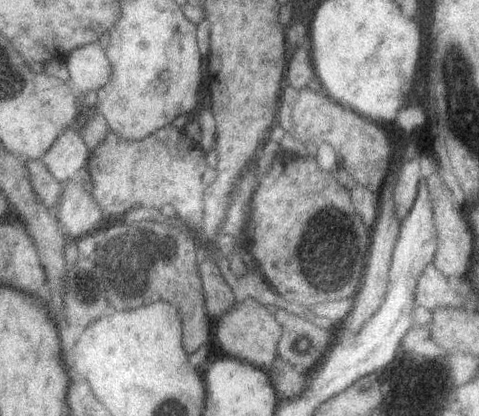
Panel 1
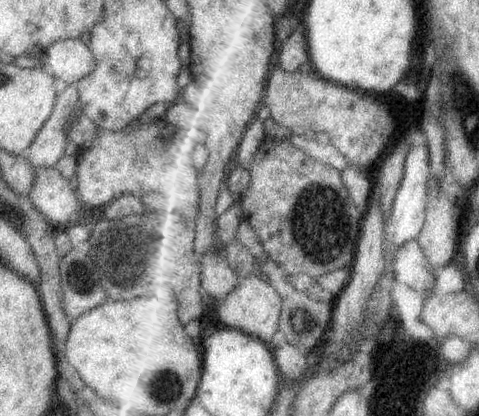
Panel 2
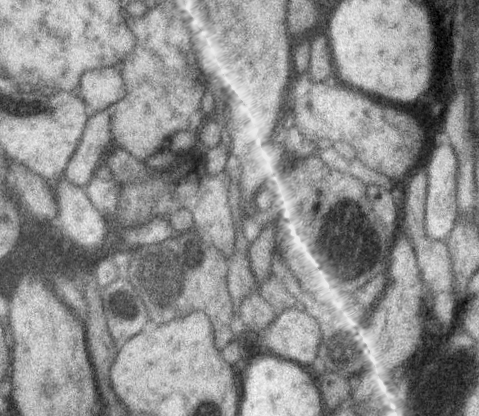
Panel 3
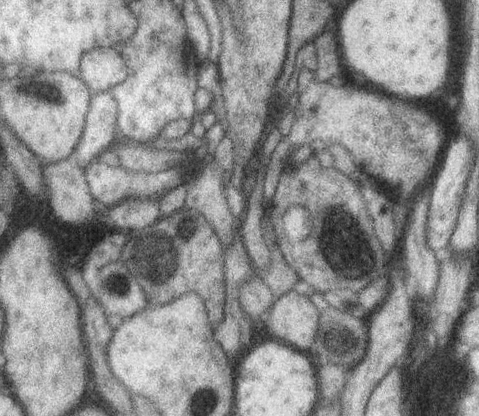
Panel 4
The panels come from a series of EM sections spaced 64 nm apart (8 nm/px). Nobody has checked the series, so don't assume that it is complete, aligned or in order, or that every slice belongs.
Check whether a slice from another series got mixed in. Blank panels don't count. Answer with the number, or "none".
none

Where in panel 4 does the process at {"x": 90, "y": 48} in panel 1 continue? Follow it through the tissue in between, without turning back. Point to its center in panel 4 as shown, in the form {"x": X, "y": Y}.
{"x": 102, "y": 69}

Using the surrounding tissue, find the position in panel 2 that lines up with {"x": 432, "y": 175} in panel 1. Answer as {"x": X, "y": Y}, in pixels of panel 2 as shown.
{"x": 427, "y": 146}

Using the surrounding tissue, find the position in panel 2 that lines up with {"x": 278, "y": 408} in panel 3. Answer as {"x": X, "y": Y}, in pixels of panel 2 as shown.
{"x": 238, "y": 383}

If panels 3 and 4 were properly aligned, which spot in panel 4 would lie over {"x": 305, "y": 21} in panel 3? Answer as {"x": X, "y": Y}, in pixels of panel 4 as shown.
{"x": 311, "y": 20}

